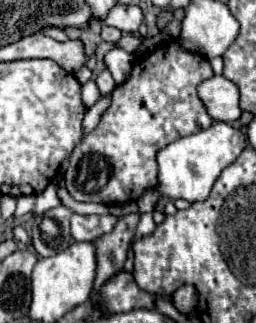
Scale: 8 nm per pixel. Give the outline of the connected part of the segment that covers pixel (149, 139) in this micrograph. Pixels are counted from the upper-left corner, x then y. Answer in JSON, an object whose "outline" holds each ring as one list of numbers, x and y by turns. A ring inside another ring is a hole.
{"outline":[[176,37,170,47,156,49,148,57,136,61,130,77,114,87,110,107,102,113,98,127,72,151,68,169,64,173,64,185,70,191,70,195,76,201,122,205,122,203,134,203,142,197,144,191,154,189,158,185,158,163,156,163,158,151,176,139,208,129,212,125,212,117,208,115,196,91,198,85,210,79,212,75,214,71,208,59,184,49,180,37]]}

